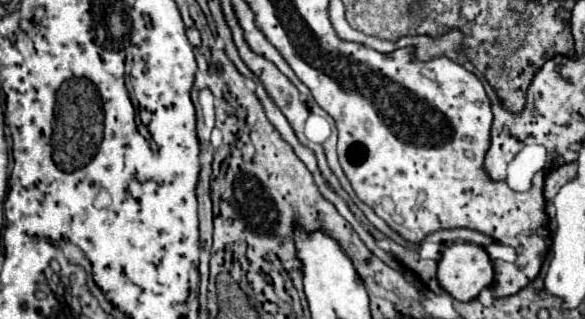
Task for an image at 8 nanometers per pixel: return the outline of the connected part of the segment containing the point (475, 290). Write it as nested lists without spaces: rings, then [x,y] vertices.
[[[451,243],[437,261],[437,281],[457,301],[471,301],[493,281],[493,263],[479,245]]]

